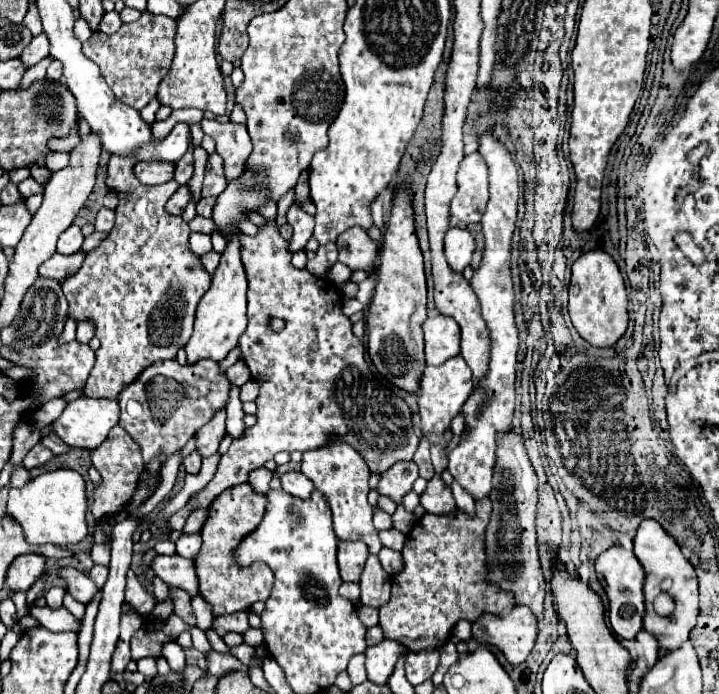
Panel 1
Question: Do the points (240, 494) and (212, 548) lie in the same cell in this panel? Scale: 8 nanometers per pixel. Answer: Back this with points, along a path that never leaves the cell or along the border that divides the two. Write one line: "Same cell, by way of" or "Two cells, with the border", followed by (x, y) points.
Same cell, by way of (231, 508), (214, 534)

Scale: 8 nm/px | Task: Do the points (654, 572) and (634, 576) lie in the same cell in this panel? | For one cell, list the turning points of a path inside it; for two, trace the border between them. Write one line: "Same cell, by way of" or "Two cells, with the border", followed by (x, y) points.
Two cells, with the border (632, 548), (635, 557), (639, 559), (639, 563), (641, 563), (645, 570), (643, 591), (646, 613), (643, 617), (642, 628)

